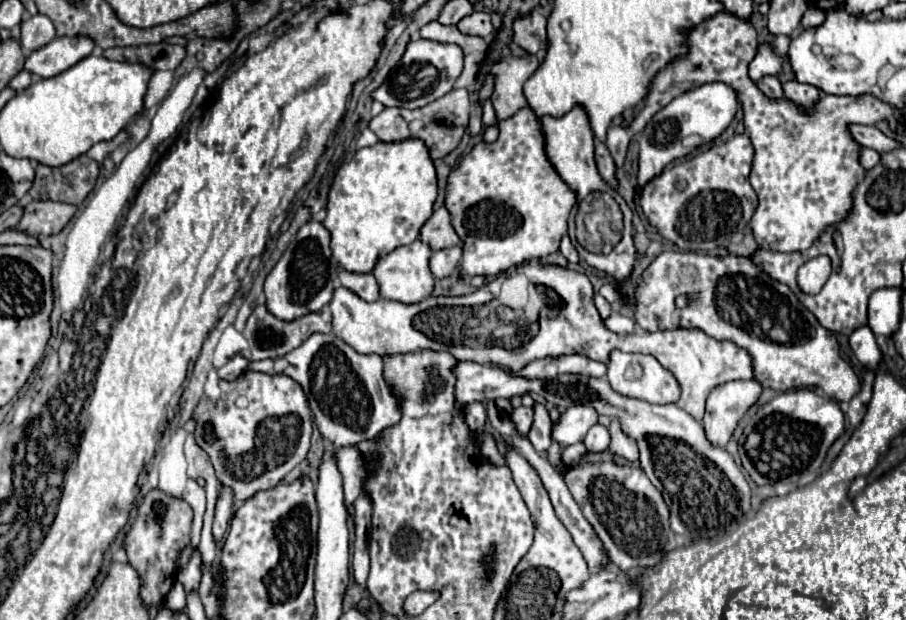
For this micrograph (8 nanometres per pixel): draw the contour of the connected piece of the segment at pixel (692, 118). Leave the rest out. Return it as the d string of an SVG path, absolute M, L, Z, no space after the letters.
M706 83L692 91L682 93L674 101L670 101L664 109L660 109L652 121L644 127L638 143L640 143L640 173L638 173L638 185L642 187L652 177L660 175L662 169L672 163L674 159L688 155L692 147L684 145L684 139L690 135L702 137L702 141L716 139L734 119L738 109L736 93L724 85L724 83Z

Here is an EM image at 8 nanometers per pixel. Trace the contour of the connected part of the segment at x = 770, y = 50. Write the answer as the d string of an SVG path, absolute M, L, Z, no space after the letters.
M758 45L756 49L756 57L754 57L754 67L750 67L750 79L758 81L760 77L768 75L768 73L778 73L782 69L784 57L780 57L774 47L770 45Z

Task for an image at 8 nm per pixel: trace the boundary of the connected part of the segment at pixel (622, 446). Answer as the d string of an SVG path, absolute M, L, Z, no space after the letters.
M614 417L612 425L610 425L610 435L612 435L612 443L610 443L610 451L616 455L622 455L626 461L636 461L638 459L638 445L632 437L626 437L626 433L622 433L622 425L620 421Z

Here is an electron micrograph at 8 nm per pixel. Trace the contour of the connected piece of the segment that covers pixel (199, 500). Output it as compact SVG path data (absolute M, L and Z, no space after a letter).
M188 479L184 499L186 499L186 501L190 503L190 507L194 509L192 545L198 547L198 543L200 543L200 527L202 527L202 515L204 515L204 509L206 509L206 495L204 495L204 489L202 489L194 479Z

